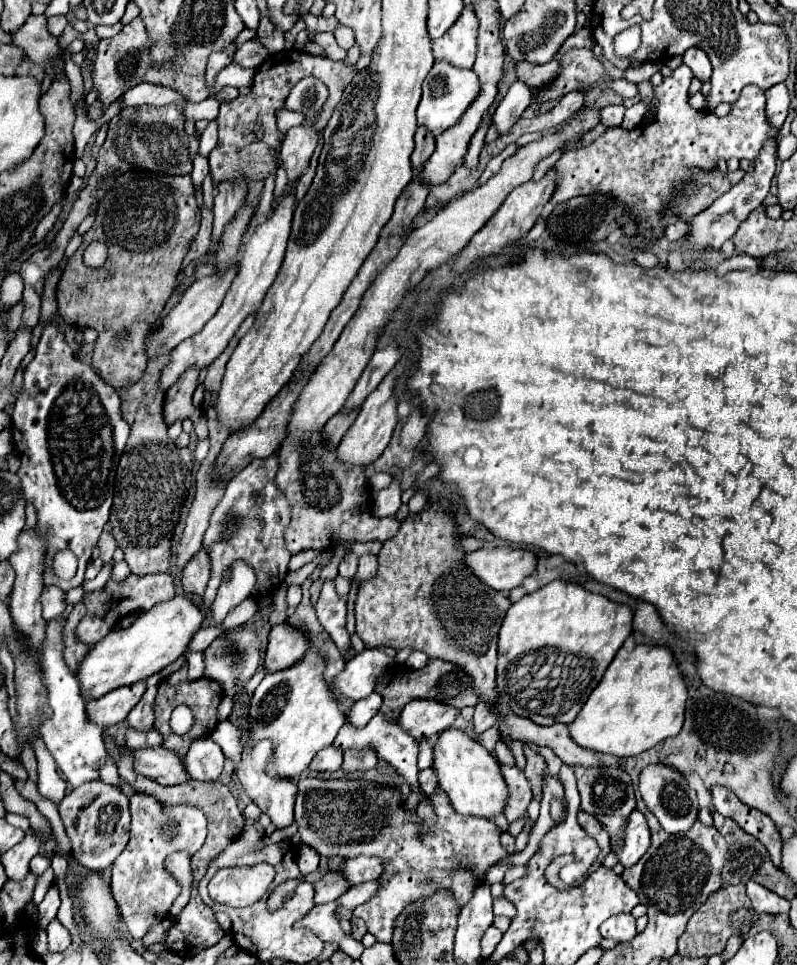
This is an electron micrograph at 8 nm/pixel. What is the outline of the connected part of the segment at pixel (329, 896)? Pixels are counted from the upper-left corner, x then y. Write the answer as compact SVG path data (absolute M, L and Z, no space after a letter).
M326 872L316 884L314 884L314 904L326 904L334 902L346 892L346 880L338 872Z

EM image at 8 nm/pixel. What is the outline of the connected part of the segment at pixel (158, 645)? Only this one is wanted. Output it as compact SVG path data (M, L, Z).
M184 594L154 606L154 610L144 612L130 628L112 630L102 640L98 640L90 654L86 654L76 670L80 692L84 700L98 700L100 696L120 688L136 684L150 674L164 670L178 656L184 654L192 634L200 628L204 612L198 610Z

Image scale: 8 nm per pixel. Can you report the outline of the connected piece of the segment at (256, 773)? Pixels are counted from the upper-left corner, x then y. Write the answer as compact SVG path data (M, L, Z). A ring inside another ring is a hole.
M234 704L236 710L240 710L240 718L236 716L230 716L230 722L238 724L242 728L242 746L244 746L244 754L242 754L242 762L236 766L236 776L238 780L242 782L246 794L250 796L250 800L264 812L270 816L272 824L276 828L288 828L292 822L294 822L294 798L296 798L296 780L276 780L276 778L270 778L266 774L266 762L270 760L270 754L272 754L272 746L270 746L270 740L262 740L262 742L256 742L254 746L246 746L246 710L248 710L248 704L246 706L240 706L240 704Z

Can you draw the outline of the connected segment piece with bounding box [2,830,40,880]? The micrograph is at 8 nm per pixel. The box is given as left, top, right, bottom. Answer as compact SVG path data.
M32 830L26 832L26 838L2 854L2 864L10 880L22 880L28 872L28 862L32 856L40 854L40 840L32 834Z

